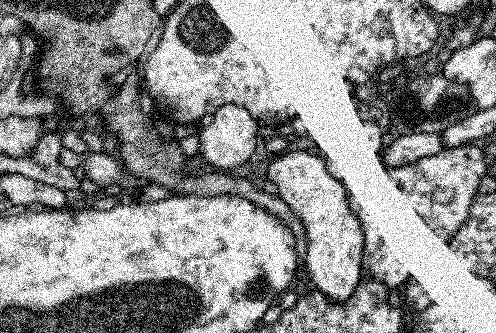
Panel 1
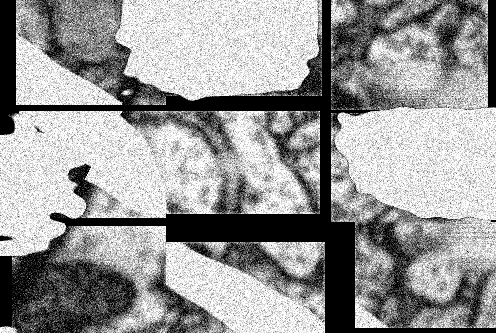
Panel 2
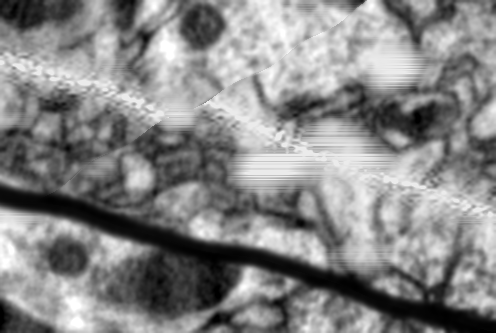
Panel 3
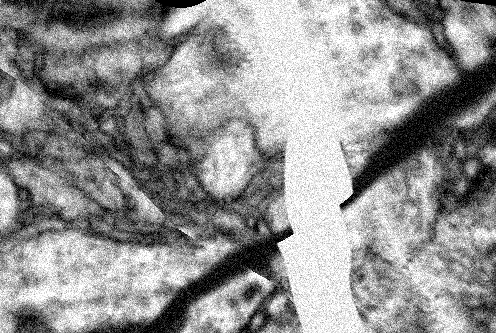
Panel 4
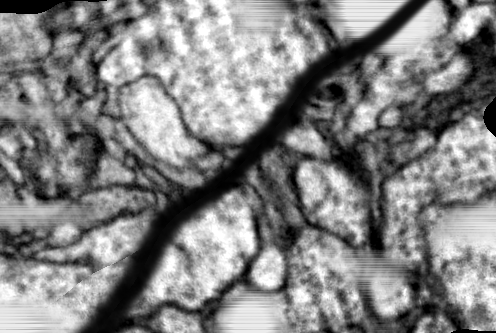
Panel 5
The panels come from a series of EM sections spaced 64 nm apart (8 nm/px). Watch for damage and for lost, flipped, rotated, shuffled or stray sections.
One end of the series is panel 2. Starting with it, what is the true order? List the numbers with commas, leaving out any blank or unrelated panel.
2, 1, 4, 3, 5

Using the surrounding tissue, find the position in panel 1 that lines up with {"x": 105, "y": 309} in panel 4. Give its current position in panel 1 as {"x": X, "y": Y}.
{"x": 82, "y": 283}

